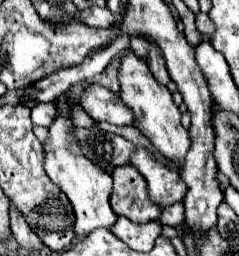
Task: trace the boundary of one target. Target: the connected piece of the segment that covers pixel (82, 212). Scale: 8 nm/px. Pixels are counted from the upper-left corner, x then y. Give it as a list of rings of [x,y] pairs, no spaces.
[[[59,95],[55,99],[55,107],[57,107],[57,115],[53,119],[53,123],[49,125],[49,137],[43,143],[43,153],[45,153],[45,173],[51,177],[51,181],[67,195],[67,199],[73,205],[75,211],[75,233],[77,237],[87,237],[91,231],[95,231],[97,227],[111,227],[117,221],[117,215],[113,213],[111,205],[109,205],[109,197],[111,197],[111,175],[105,173],[101,167],[97,167],[95,163],[91,163],[83,151],[79,151],[79,147],[75,147],[75,143],[69,143],[71,139],[71,131],[75,129],[71,123],[71,103],[65,95]]]

